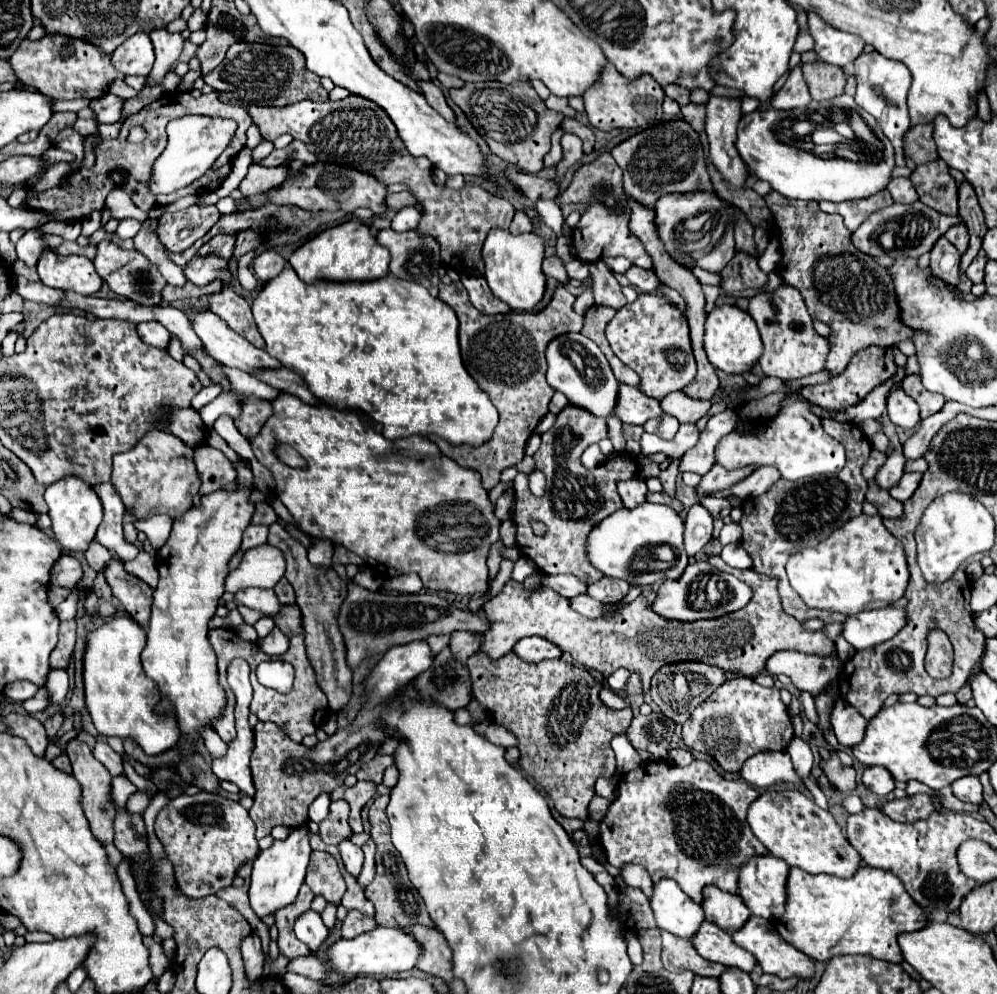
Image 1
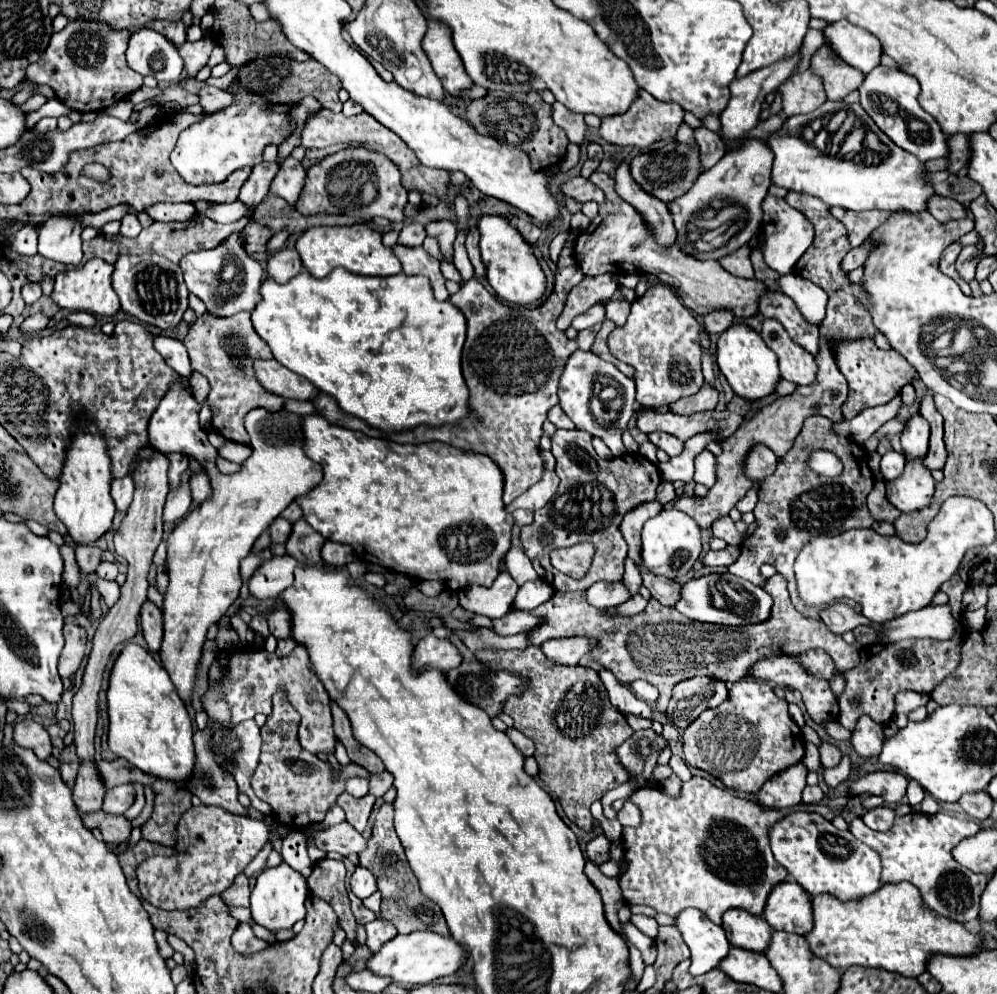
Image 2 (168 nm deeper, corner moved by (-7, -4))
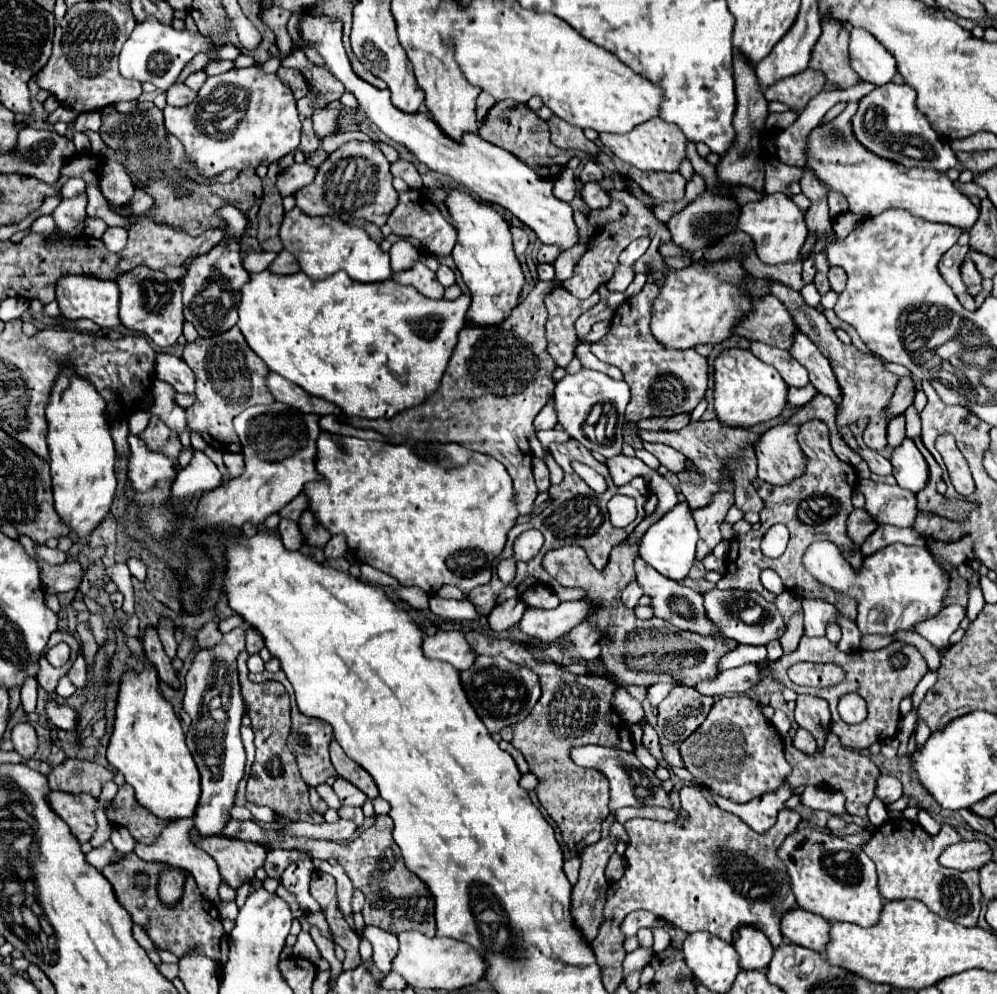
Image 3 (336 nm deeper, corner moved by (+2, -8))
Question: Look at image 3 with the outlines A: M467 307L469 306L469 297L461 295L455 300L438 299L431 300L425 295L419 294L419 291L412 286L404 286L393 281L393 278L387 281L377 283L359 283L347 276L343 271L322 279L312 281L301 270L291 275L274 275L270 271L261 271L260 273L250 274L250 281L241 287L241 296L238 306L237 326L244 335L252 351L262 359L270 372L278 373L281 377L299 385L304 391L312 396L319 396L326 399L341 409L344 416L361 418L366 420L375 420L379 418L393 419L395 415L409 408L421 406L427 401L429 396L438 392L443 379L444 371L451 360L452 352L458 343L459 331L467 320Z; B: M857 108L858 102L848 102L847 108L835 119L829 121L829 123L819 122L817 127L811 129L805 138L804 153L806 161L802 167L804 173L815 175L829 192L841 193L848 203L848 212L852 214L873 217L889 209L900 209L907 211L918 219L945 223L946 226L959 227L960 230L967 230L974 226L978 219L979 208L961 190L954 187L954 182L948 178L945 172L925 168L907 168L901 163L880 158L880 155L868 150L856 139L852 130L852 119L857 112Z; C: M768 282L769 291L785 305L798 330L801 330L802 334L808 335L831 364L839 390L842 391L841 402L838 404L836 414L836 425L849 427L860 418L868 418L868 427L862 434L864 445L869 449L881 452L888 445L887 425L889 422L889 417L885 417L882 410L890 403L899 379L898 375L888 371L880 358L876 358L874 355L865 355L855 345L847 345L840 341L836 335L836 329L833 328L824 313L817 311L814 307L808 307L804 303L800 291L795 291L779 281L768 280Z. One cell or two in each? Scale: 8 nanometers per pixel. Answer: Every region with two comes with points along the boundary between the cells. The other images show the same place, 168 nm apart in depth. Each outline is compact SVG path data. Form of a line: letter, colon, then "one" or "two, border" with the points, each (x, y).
A: one
B: one
C: one

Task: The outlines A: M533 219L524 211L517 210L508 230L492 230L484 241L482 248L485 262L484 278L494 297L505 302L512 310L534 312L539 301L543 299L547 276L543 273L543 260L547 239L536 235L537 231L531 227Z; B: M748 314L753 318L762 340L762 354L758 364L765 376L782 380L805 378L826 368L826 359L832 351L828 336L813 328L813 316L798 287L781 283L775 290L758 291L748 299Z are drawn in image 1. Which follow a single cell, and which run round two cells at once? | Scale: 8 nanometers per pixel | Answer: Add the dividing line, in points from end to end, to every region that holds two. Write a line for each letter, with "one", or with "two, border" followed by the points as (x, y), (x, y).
A: two, border (507, 230), (513, 234), (534, 230)
B: one

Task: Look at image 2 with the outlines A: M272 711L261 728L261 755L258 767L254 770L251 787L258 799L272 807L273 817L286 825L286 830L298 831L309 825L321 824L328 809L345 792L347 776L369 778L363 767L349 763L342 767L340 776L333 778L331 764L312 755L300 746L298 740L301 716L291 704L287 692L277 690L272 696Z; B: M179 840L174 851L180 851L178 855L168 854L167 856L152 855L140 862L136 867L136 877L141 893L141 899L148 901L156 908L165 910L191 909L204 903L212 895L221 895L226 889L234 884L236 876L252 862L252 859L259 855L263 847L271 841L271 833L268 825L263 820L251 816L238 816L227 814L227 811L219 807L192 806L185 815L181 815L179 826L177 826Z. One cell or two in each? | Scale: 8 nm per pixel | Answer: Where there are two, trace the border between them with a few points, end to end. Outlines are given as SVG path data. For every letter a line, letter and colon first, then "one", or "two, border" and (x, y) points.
A: one
B: one

